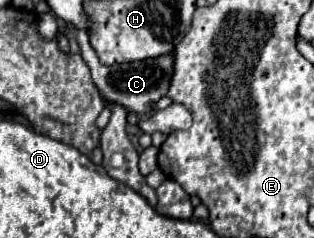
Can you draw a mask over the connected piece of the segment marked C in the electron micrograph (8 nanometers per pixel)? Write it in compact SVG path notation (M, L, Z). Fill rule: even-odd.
M66 24L66 30L76 38L82 58L88 64L88 68L92 70L92 80L96 84L96 88L102 92L104 100L110 104L120 104L126 110L144 114L150 112L156 104L156 100L160 100L162 96L166 96L168 92L168 84L170 84L170 76L172 76L172 54L168 56L160 56L160 58L150 58L150 60L142 60L142 62L130 62L130 64L116 64L116 66L104 66L94 48L88 42L88 34L82 28L76 28L72 24Z

